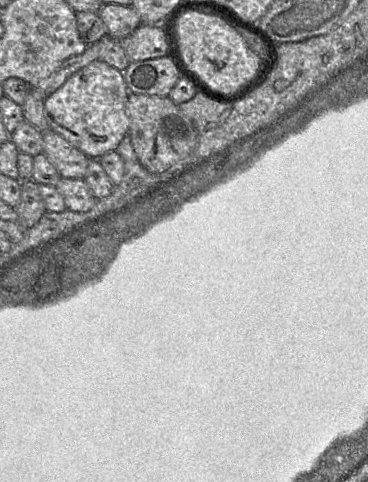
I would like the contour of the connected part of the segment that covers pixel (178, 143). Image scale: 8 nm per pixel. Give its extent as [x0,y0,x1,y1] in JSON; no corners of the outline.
[127,93,198,173]

